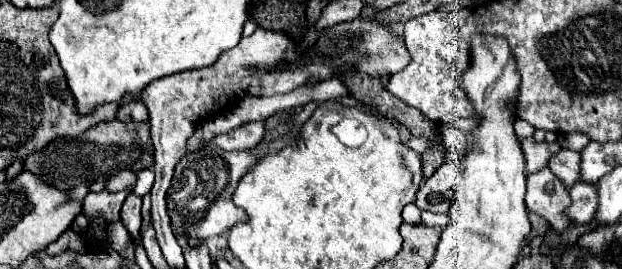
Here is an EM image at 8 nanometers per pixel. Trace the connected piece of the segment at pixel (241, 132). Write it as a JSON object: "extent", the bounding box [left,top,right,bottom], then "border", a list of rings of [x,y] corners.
{"extent":[208,120,264,150],"border":[[[264,120],[258,122],[248,122],[244,126],[238,126],[226,134],[216,136],[208,144],[216,144],[226,150],[242,150],[242,148],[254,148],[264,134]]]}

